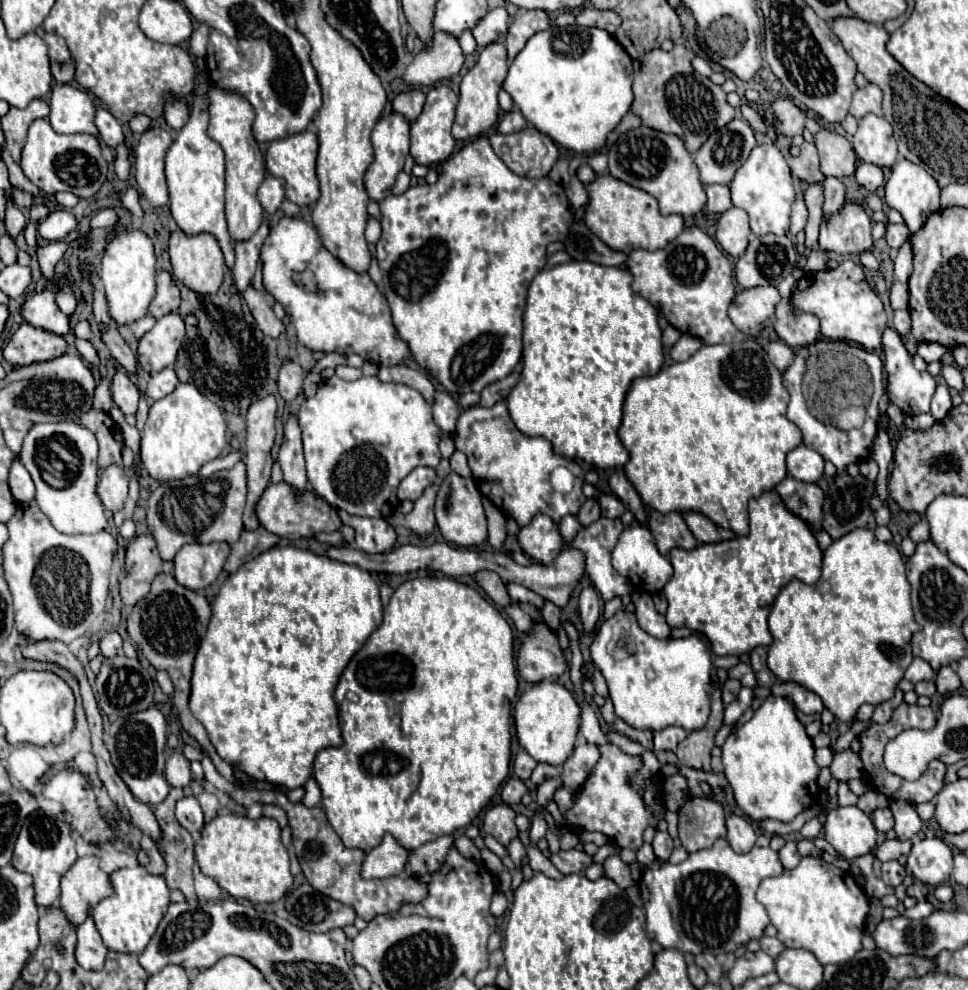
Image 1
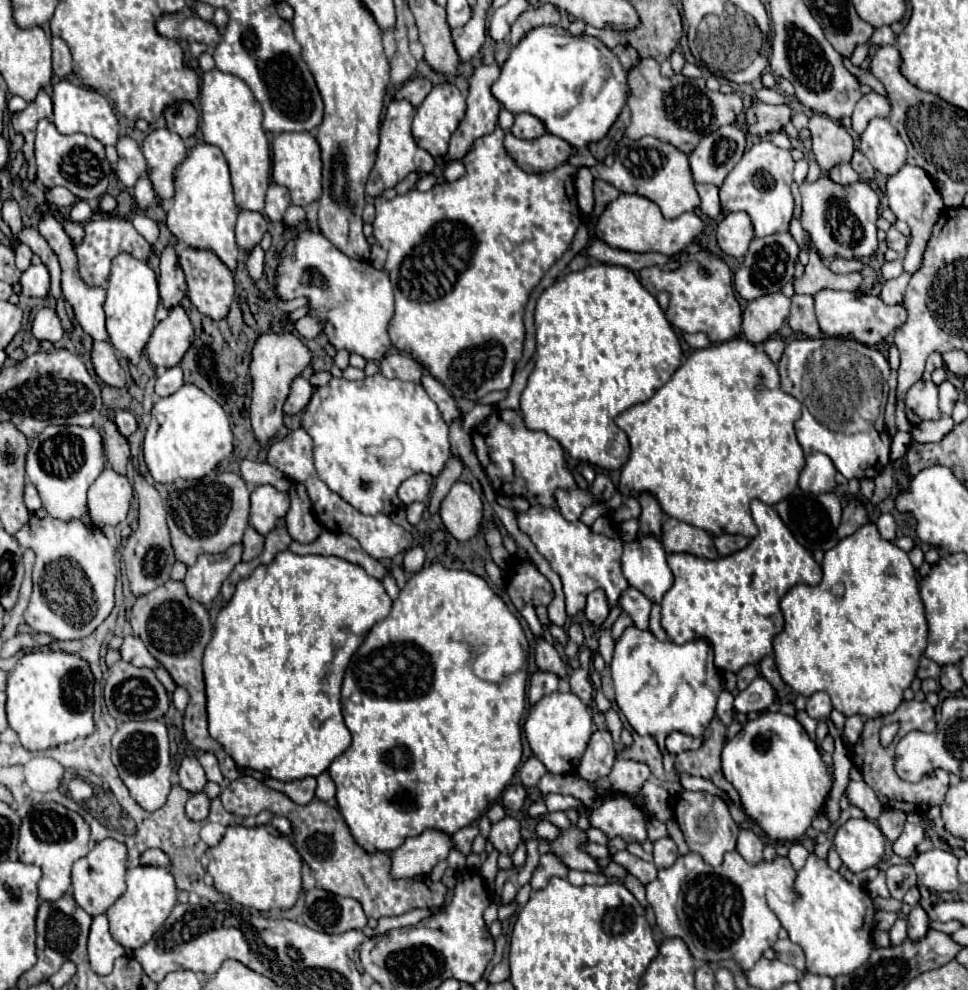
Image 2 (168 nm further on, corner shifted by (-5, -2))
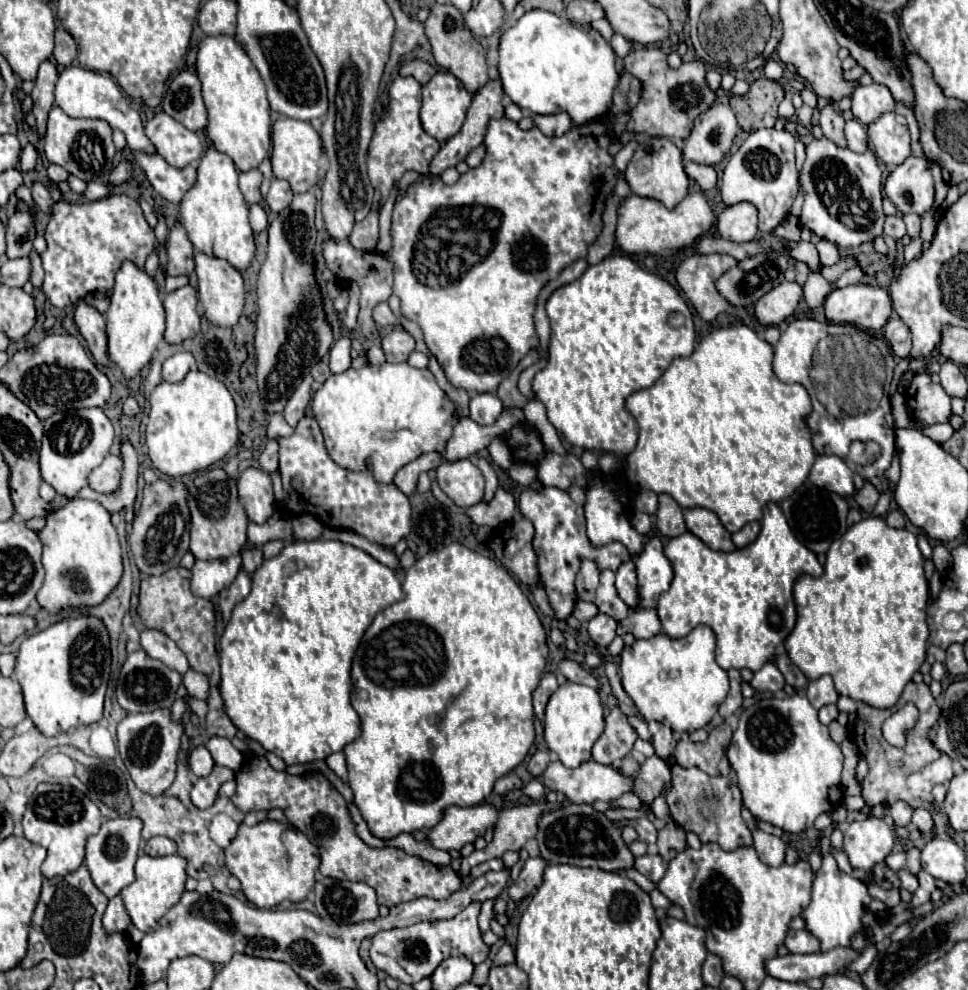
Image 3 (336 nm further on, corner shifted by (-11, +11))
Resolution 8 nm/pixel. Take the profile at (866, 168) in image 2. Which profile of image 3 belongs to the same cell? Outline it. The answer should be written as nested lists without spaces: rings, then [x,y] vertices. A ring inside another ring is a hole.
[[[846,120],[844,136],[846,136],[846,144],[852,152],[866,152],[868,150],[868,134],[866,134],[864,124],[860,124],[858,120]]]

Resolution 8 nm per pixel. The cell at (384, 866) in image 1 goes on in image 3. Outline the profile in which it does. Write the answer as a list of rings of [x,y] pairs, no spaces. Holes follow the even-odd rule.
[[[478,804],[470,808],[448,808],[444,820],[430,830],[430,842],[440,850],[460,850],[464,844],[472,844],[478,836],[484,836],[488,828],[494,828],[498,810],[490,804]]]

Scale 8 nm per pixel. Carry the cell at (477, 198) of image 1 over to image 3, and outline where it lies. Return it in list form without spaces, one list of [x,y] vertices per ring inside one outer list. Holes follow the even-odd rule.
[[[626,112],[620,114],[620,116],[602,116],[602,118],[596,118],[592,122],[582,124],[582,126],[574,126],[568,134],[564,134],[560,138],[548,138],[538,128],[520,130],[520,126],[516,122],[508,120],[508,118],[492,120],[488,124],[488,132],[486,132],[486,140],[484,140],[486,156],[484,156],[484,162],[478,168],[472,168],[466,174],[462,174],[460,180],[452,186],[446,186],[440,178],[424,176],[408,188],[406,196],[400,202],[396,202],[394,214],[392,214],[393,246],[391,261],[393,263],[394,280],[404,280],[404,282],[393,283],[393,294],[400,298],[402,314],[420,324],[430,352],[440,362],[440,366],[442,366],[442,370],[444,370],[444,374],[446,374],[446,378],[450,380],[452,386],[464,388],[466,392],[490,392],[490,394],[494,394],[498,384],[510,376],[510,372],[516,368],[516,364],[528,354],[528,350],[540,346],[538,344],[538,334],[534,330],[534,308],[536,308],[538,292],[546,282],[554,280],[568,264],[572,264],[580,258],[586,258],[588,248],[598,238],[598,234],[602,230],[602,214],[604,214],[605,206],[605,201],[598,200],[598,196],[600,196],[600,192],[605,197],[612,194],[614,186],[616,186],[616,180],[618,180],[618,170],[612,162],[612,156],[608,154],[608,146],[612,144],[612,140],[620,138],[620,134],[626,130],[628,118],[630,118],[630,114],[626,114]],[[450,258],[460,260],[460,272],[454,278],[452,278],[450,272],[446,272],[446,266],[448,266]]]

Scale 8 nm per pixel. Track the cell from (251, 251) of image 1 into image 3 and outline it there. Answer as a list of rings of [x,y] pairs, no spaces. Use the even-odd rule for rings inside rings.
[[[252,168],[248,172],[238,172],[240,178],[240,190],[246,198],[248,204],[254,204],[254,202],[262,202],[262,194],[260,194],[260,184],[262,184],[262,172],[258,168]]]

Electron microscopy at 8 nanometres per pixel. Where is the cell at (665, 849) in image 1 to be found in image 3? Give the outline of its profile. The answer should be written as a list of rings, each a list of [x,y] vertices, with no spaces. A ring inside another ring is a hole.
[[[668,822],[660,832],[658,832],[658,854],[664,858],[664,860],[672,860],[676,854],[680,854],[684,848],[686,848],[686,832],[674,824],[674,822]]]

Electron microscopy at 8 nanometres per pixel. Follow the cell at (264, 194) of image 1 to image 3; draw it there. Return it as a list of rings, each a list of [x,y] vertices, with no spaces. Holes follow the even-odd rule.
[[[272,180],[270,184],[270,190],[266,194],[266,204],[270,208],[270,212],[278,214],[282,212],[290,202],[292,202],[292,190],[290,190],[290,184],[286,180]]]

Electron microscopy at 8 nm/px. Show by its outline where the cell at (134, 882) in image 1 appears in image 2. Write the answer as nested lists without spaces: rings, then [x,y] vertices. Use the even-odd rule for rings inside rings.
[[[144,865],[126,871],[126,885],[128,885],[126,893],[106,911],[106,917],[110,921],[110,933],[114,941],[120,943],[124,949],[136,951],[144,943],[148,943],[152,935],[164,925],[166,917],[176,905],[176,885],[168,869]]]

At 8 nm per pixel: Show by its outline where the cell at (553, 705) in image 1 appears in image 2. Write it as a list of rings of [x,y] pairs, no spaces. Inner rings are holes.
[[[554,691],[532,705],[524,721],[524,733],[532,753],[550,773],[574,773],[592,735],[592,713],[574,693]]]

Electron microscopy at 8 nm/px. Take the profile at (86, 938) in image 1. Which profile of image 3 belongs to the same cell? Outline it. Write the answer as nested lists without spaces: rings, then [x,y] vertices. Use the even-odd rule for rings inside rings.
[[[114,896],[104,912],[104,928],[108,932],[124,932],[130,924],[130,916],[120,896]]]

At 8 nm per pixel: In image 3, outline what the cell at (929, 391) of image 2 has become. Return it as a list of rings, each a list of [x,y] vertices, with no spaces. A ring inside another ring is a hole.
[[[916,374],[912,378],[914,388],[914,400],[916,404],[910,404],[912,408],[912,418],[920,428],[938,424],[938,422],[948,422],[952,412],[950,412],[950,396],[944,392],[940,384],[934,384],[928,374]]]

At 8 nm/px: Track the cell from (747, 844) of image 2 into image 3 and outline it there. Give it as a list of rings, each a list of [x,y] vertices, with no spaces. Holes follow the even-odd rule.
[[[756,830],[754,834],[754,848],[760,856],[760,860],[768,866],[782,866],[786,856],[786,842],[780,840],[774,834],[766,834],[762,830]]]

